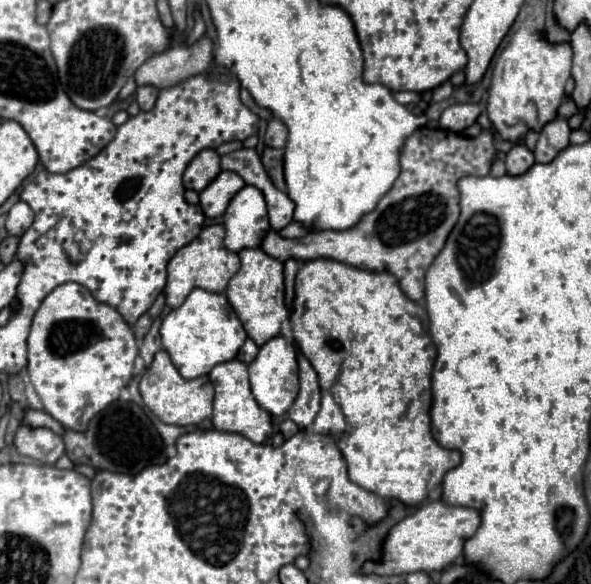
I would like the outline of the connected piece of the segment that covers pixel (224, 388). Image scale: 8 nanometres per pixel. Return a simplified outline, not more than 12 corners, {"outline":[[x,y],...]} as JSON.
{"outline":[[240,360],[216,364],[214,428],[256,444],[272,434]]}

